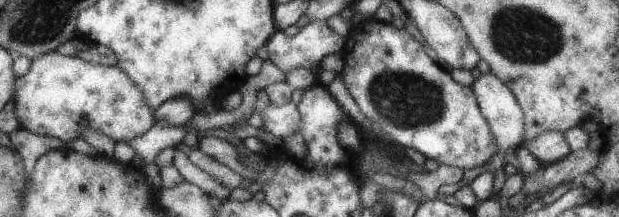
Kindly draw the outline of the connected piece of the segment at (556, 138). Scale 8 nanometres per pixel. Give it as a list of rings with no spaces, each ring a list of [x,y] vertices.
[[[547,131],[532,139],[525,139],[526,149],[542,165],[553,164],[570,153],[562,132]]]

